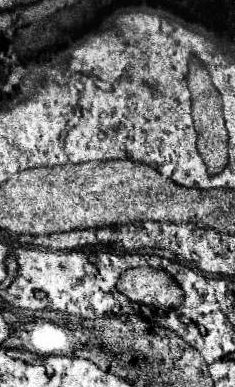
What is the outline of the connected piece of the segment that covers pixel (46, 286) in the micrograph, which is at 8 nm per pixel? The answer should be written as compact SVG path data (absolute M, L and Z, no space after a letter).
M18 247L18 263L34 263L36 271L36 295L30 285L30 297L24 297L24 309L54 309L72 313L84 319L96 319L110 311L126 315L132 311L132 303L116 291L120 275L130 267L144 265L142 253L58 253L46 249L24 249Z

